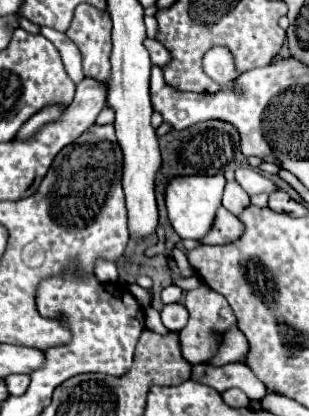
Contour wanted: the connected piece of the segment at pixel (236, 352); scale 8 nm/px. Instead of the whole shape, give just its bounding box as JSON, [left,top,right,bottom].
[207,327,249,365]

